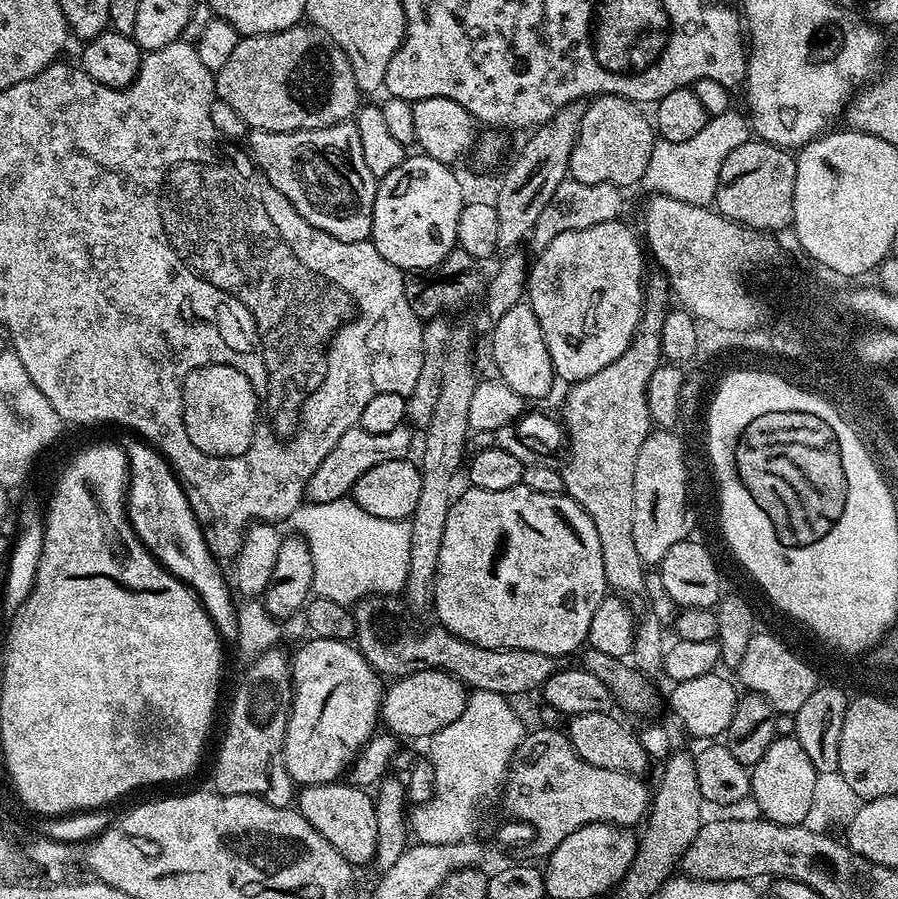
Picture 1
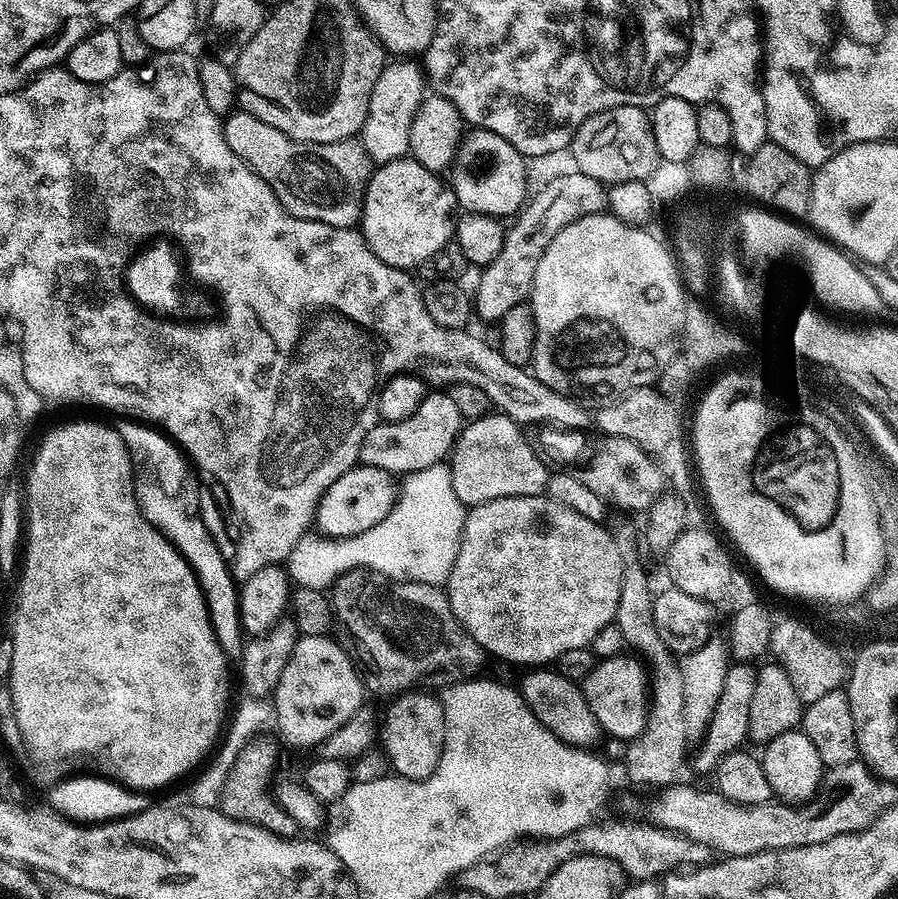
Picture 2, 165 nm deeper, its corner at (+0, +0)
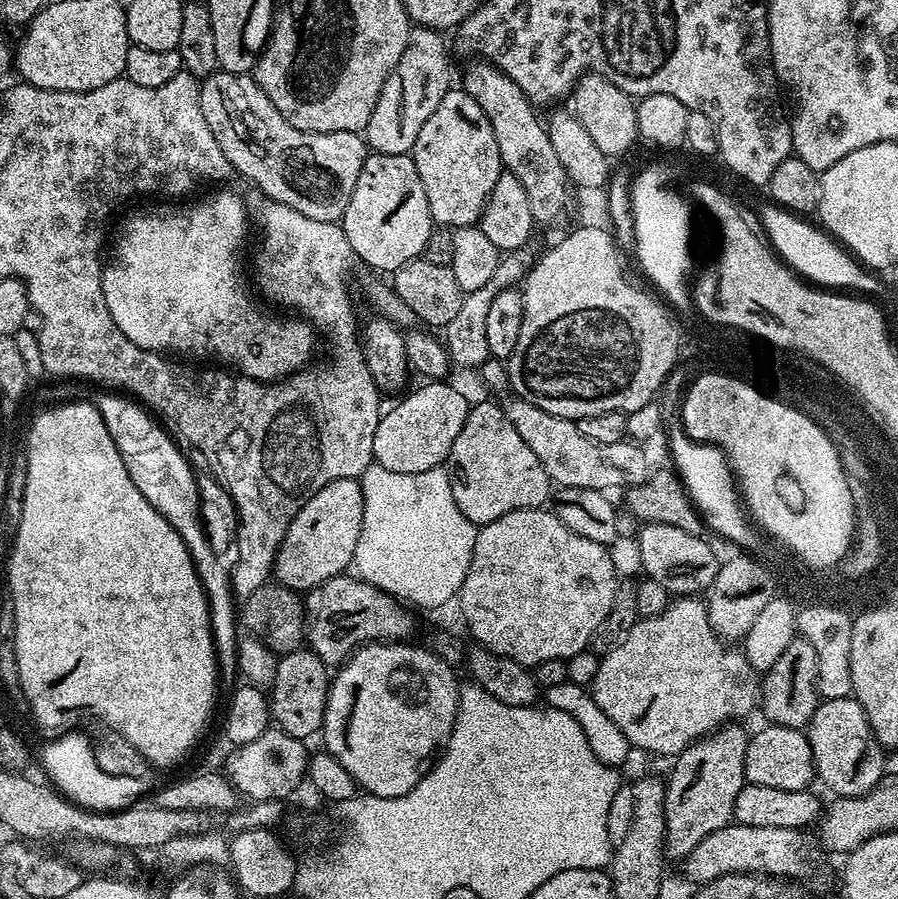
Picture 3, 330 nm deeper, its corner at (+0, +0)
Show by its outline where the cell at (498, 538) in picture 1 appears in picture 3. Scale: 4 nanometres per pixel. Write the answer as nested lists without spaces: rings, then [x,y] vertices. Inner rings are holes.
[[[544,506],[519,508],[513,512],[502,514],[500,518],[494,518],[489,524],[479,525],[476,541],[474,542],[474,554],[470,562],[470,570],[466,574],[458,593],[460,612],[464,615],[464,620],[468,623],[468,628],[472,631],[473,638],[476,639],[475,643],[525,666],[535,666],[545,662],[547,659],[567,662],[572,656],[585,651],[591,645],[598,626],[602,626],[606,614],[610,614],[610,606],[614,606],[614,594],[616,593],[618,577],[616,577],[616,564],[612,561],[612,556],[608,551],[609,549],[605,545],[594,542],[590,538],[582,538],[582,534],[574,534],[574,530],[567,528],[556,517],[555,511],[549,510]]]

